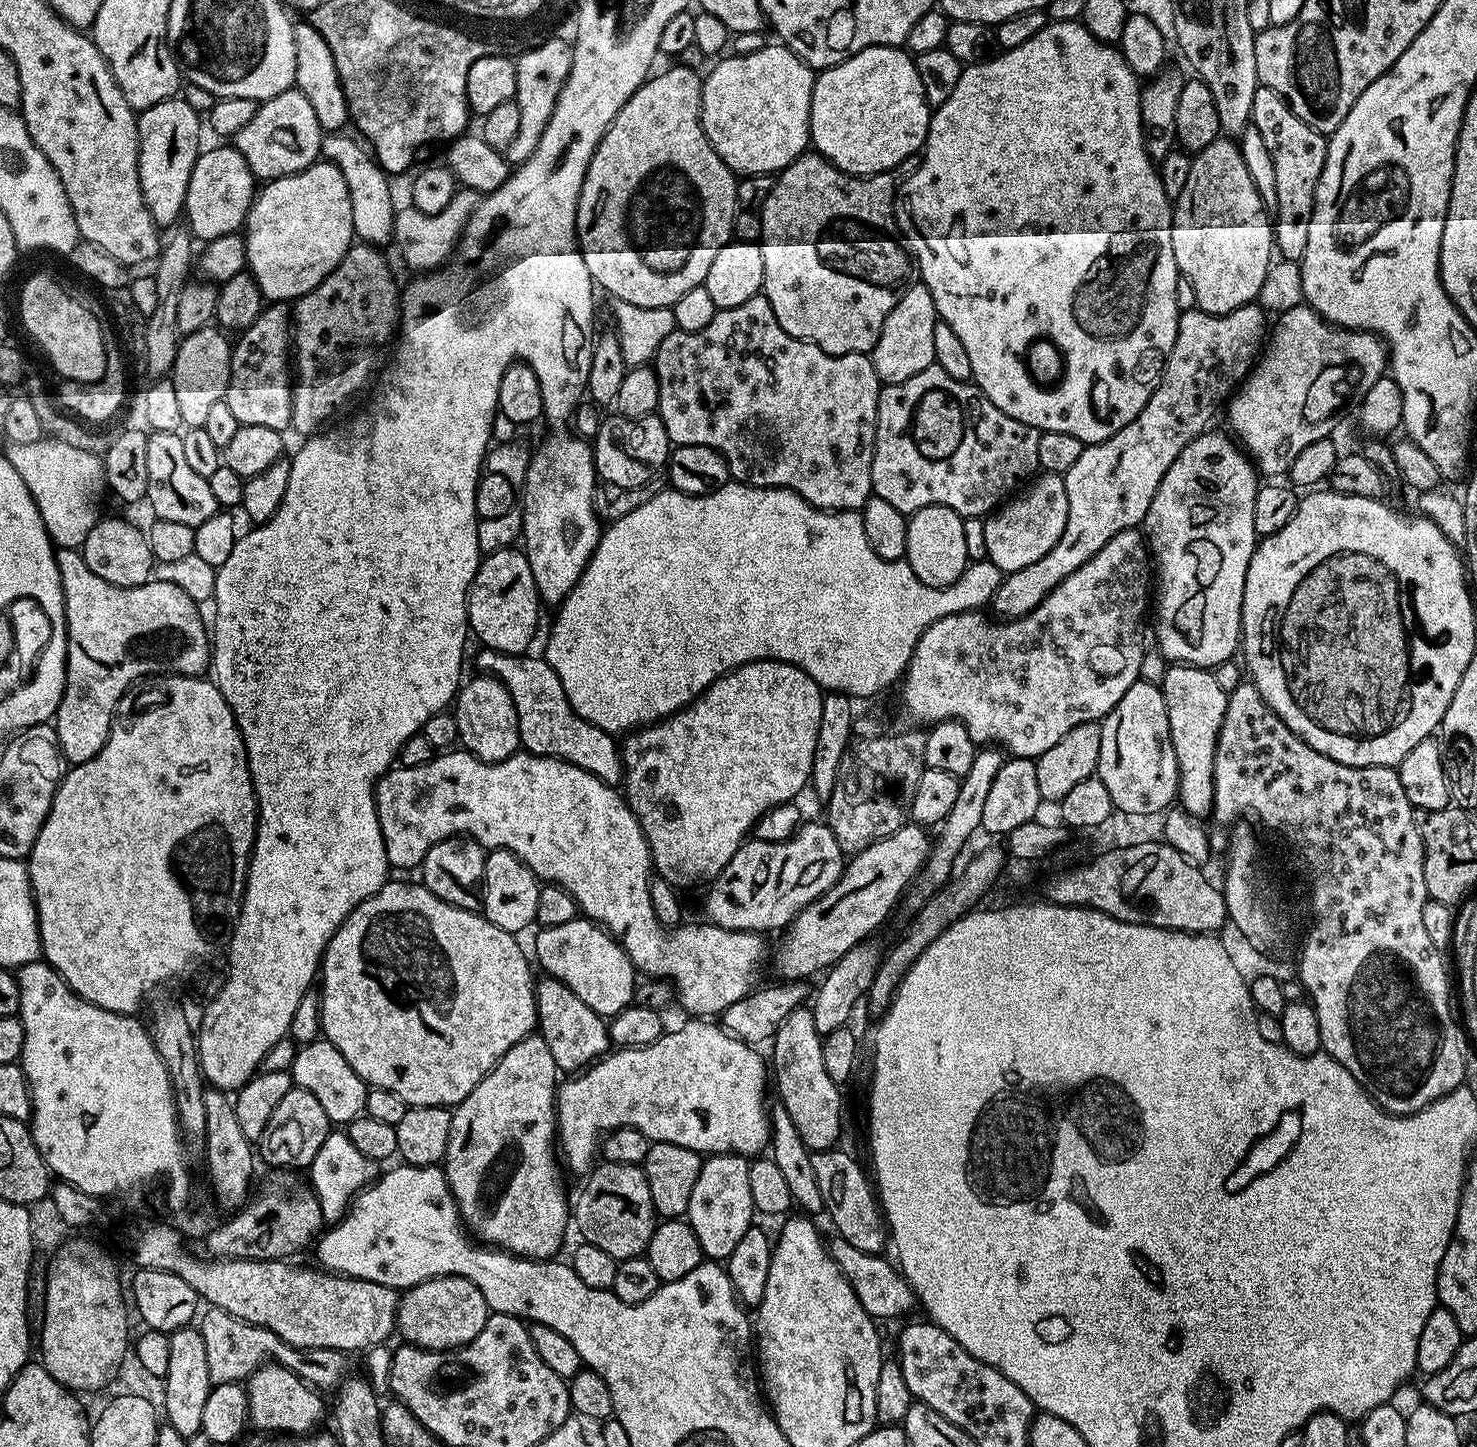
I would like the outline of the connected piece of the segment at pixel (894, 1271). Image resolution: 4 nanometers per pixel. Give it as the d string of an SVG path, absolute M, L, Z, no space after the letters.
M833 1235L831 1239L826 1244L828 1253L842 1270L846 1282L850 1282L858 1302L862 1302L862 1306L872 1315L873 1320L877 1322L896 1320L899 1316L906 1315L911 1310L912 1304L914 1308L917 1303L916 1293L891 1259L883 1260L885 1258L883 1255L858 1250L855 1246L850 1246L850 1242L846 1242L846 1238L841 1236Z

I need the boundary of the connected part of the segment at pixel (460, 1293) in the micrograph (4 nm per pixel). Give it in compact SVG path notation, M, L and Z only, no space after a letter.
M435 1276L407 1289L400 1296L396 1328L409 1345L425 1350L451 1350L470 1343L486 1326L490 1309L482 1290L461 1276Z

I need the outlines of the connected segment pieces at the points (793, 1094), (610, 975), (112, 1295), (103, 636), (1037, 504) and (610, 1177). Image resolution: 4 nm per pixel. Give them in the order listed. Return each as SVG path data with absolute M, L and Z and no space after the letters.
M808 1006L796 1008L794 1014L787 1015L770 1041L770 1068L776 1071L779 1103L788 1111L790 1122L794 1122L798 1134L802 1134L802 1142L806 1142L812 1152L837 1147L841 1143L840 1127L844 1124L844 1104L840 1101L842 1088L834 1082L834 1078L830 1078L830 1074L826 1074L826 1066L822 1062L823 1045L814 1014Z
M577 918L562 922L562 926L540 928L536 936L535 963L545 969L547 975L570 986L590 1010L598 1015L611 1018L633 1003L638 973L626 950L601 925L587 919Z
M69 1238L64 1241L59 1249L51 1253L48 1260L48 1289L46 1290L46 1318L44 1325L38 1337L40 1343L40 1356L39 1359L44 1365L44 1369L55 1378L55 1380L66 1389L71 1390L73 1393L81 1394L80 1392L96 1392L99 1388L104 1388L112 1380L112 1375L120 1368L120 1359L124 1355L129 1355L130 1352L130 1336L128 1340L128 1312L130 1316L130 1308L126 1303L126 1288L120 1285L120 1276L116 1273L116 1268L112 1265L112 1260L95 1244L92 1240L75 1240Z
M75 548L59 549L56 554L56 565L58 566L58 574L62 582L62 594L64 595L64 617L68 627L68 657L66 658L66 686L62 694L62 702L58 706L54 717L54 727L65 761L69 765L75 766L85 764L90 758L94 758L99 754L102 746L106 746L112 718L116 715L118 702L123 698L124 693L135 685L132 684L135 680L140 680L143 676L152 676L155 672L164 672L163 674L174 676L199 676L207 673L210 668L210 632L209 629L208 632L204 629L204 620L200 617L199 610L201 609L198 607L197 602L193 600L186 590L180 589L170 582L153 578L147 584L134 586L133 588L114 586L110 582L106 582L106 578L98 578L98 574L94 574L94 570L90 570L90 566L86 566L83 555Z
M1044 472L1043 474L1037 475L1027 485L1027 488L1028 493L1021 500L1016 500L1017 498L1009 499L1007 503L997 507L984 520L986 550L988 551L987 559L992 560L994 566L998 566L1000 571L1005 574L1022 570L1026 566L1030 566L1030 562L1038 562L1038 558L1050 554L1054 542L1058 542L1058 538L1062 538L1062 530L1066 530L1068 499L1066 498L1066 486L1064 485L1063 475L1055 472Z
M598 1164L587 1173L584 1189L574 1196L574 1228L584 1235L581 1237L587 1243L598 1246L598 1250L606 1250L606 1254L617 1262L644 1256L658 1217L643 1167L638 1164Z

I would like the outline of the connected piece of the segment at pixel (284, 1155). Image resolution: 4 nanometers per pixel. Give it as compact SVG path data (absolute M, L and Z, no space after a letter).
M293 1086L286 1098L282 1098L282 1102L278 1102L278 1107L274 1109L268 1123L268 1131L258 1148L259 1159L276 1168L272 1170L307 1169L314 1162L314 1154L318 1154L322 1142L326 1142L329 1131L326 1110L322 1110L318 1098L314 1098L310 1090Z

